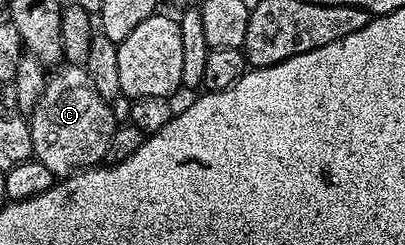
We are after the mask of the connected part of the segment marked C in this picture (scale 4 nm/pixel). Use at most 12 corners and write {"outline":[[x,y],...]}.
{"outline":[[84,68],[49,76],[28,121],[57,179],[99,166],[118,124]]}

